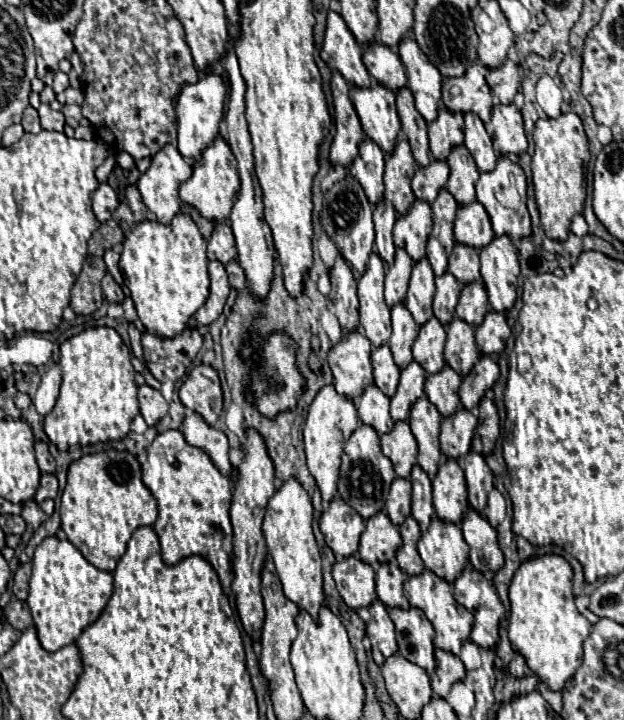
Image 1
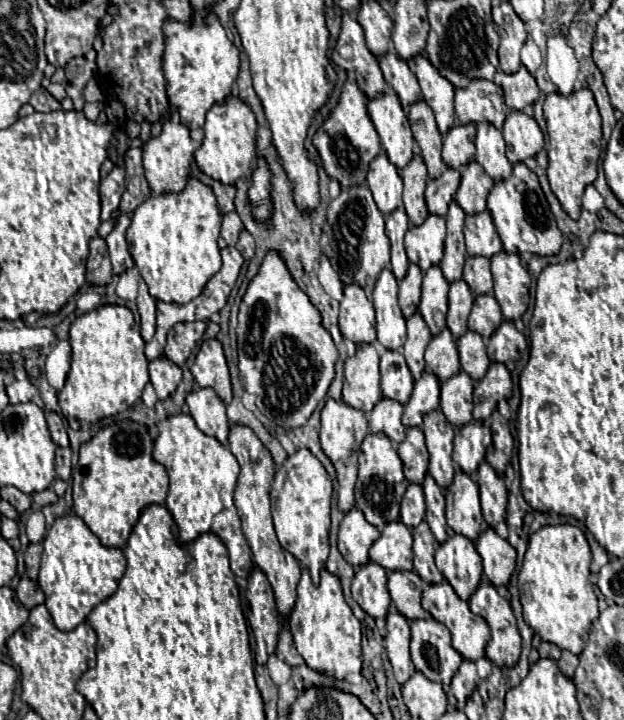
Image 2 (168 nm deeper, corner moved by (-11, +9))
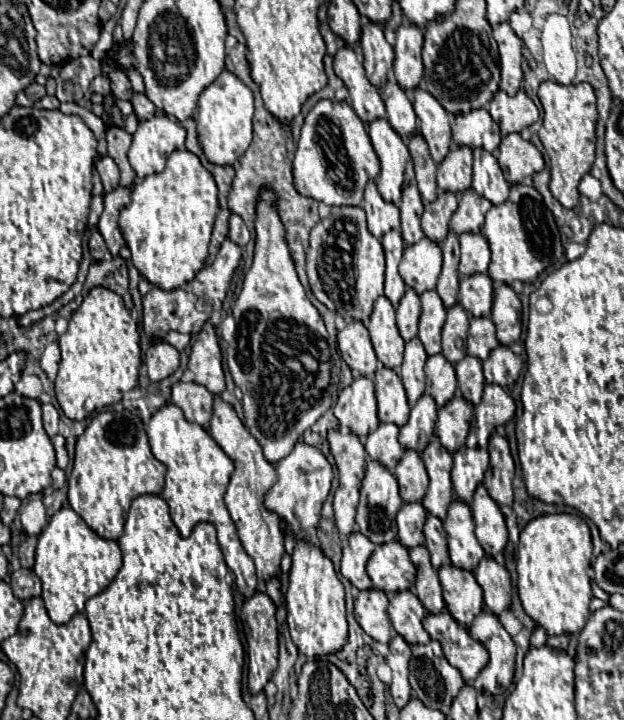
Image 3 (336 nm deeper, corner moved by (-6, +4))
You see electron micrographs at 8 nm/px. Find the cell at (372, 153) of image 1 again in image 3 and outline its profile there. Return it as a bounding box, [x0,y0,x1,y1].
[362,181,400,239]

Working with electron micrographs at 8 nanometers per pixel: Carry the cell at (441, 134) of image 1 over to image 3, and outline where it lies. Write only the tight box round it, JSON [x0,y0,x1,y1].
[438,147,472,195]

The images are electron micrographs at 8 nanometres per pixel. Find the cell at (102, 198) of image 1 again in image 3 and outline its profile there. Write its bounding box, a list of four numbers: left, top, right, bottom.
[94,155,120,193]

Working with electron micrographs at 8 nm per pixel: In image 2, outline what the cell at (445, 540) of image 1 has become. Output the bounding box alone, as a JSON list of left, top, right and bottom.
[435,532,483,600]

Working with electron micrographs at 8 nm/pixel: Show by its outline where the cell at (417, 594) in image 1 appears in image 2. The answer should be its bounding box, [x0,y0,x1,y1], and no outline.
[423,580,489,660]

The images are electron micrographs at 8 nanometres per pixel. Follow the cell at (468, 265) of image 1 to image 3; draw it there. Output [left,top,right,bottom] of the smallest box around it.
[460,275,494,317]

